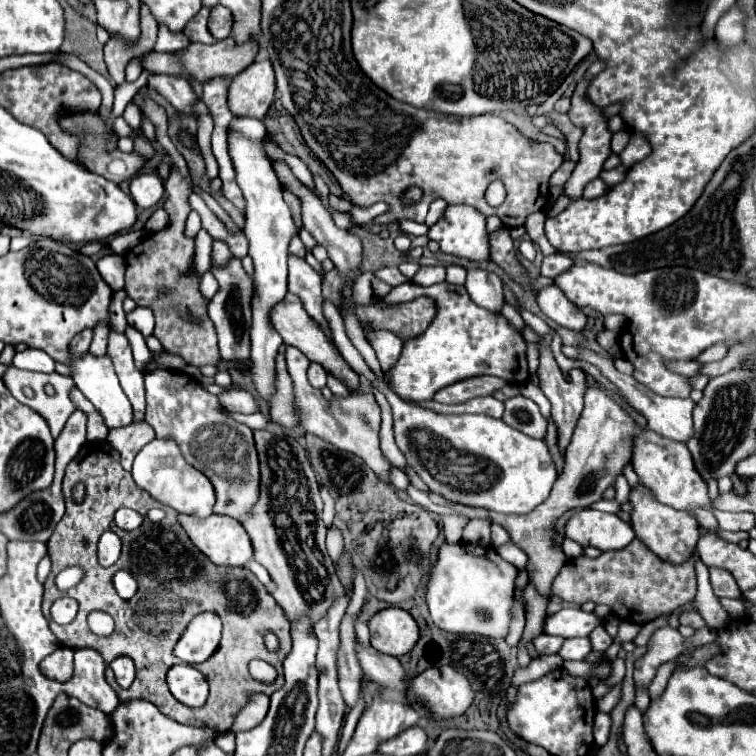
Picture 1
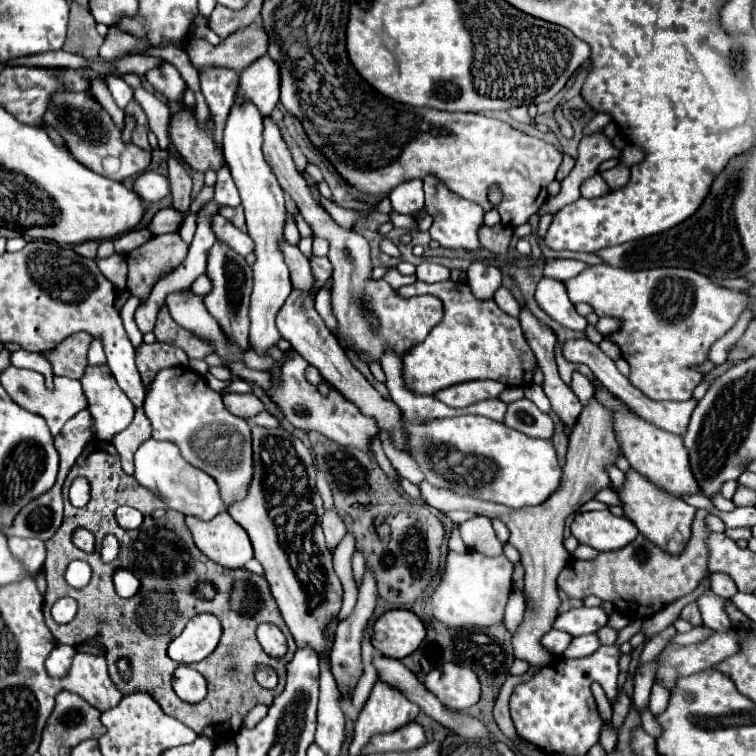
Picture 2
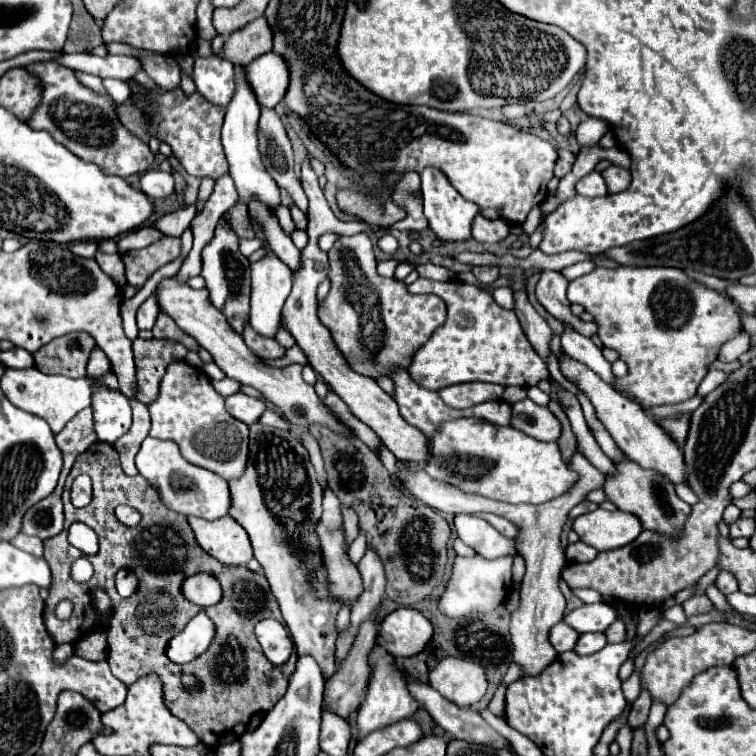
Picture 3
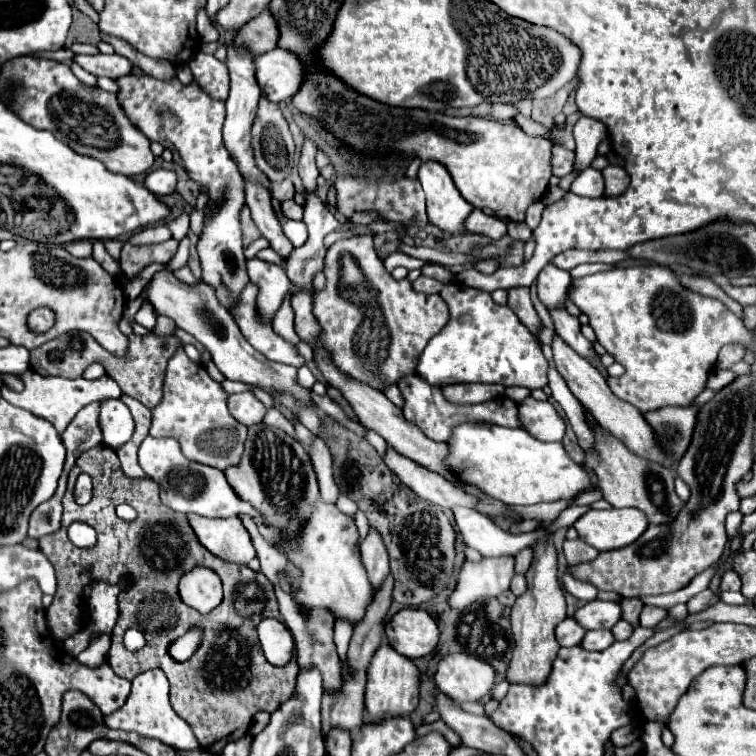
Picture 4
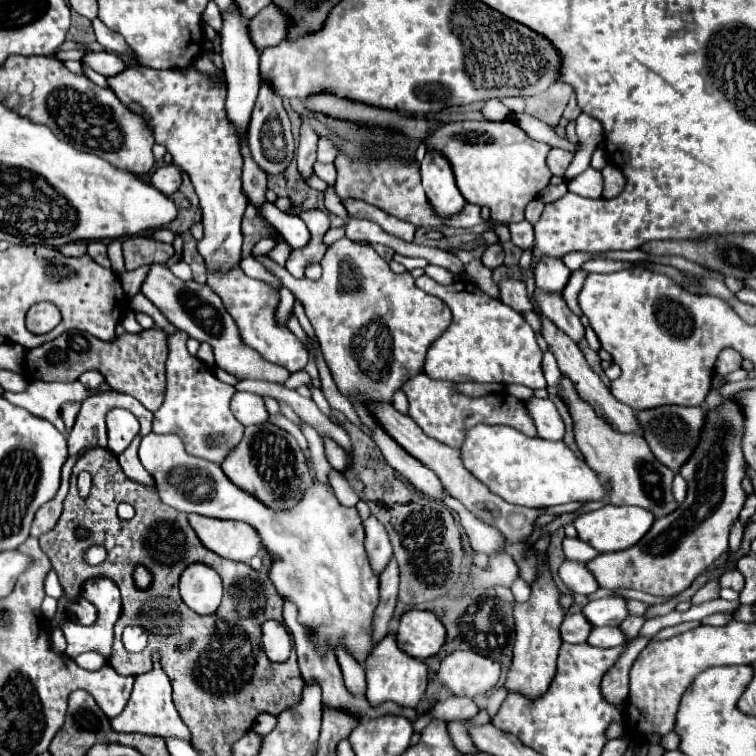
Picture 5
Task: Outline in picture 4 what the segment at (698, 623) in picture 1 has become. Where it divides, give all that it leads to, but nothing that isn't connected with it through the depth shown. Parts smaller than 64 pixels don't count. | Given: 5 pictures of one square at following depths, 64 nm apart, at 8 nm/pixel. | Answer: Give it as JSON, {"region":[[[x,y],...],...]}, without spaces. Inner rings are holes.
{"region":[[[706,588],[706,590],[702,590],[700,594],[696,594],[694,598],[690,598],[690,600],[688,600],[688,612],[690,612],[690,614],[702,612],[702,610],[706,610],[708,606],[716,604],[718,600],[720,600],[720,598],[718,598],[710,588]]]}

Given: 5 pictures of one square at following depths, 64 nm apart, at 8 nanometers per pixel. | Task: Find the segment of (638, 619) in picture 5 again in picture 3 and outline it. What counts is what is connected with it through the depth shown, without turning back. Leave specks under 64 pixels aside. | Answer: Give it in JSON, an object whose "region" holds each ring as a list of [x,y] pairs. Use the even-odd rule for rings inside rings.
{"region":[[[616,620],[604,634],[606,634],[608,642],[624,642],[626,640],[626,626],[624,626],[624,622]]]}

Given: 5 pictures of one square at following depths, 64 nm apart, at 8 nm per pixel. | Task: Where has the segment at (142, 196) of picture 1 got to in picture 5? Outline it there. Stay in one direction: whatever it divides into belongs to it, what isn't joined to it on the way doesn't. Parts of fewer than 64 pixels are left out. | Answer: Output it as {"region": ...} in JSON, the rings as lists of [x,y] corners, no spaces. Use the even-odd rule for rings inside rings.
{"region":[[[164,164],[150,176],[150,180],[152,186],[162,190],[166,196],[172,196],[182,184],[182,170],[176,164],[168,164],[168,166]]]}

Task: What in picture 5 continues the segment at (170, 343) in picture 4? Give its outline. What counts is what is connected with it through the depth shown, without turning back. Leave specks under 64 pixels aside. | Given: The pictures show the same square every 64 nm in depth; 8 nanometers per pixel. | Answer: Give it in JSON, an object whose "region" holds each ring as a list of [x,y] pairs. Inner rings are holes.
{"region":[[[158,328],[138,334],[120,334],[112,342],[104,342],[82,330],[70,330],[62,336],[26,352],[24,378],[42,382],[74,382],[80,374],[96,370],[118,392],[126,392],[140,400],[148,410],[156,412],[164,400],[164,362],[166,362],[166,332]]]}

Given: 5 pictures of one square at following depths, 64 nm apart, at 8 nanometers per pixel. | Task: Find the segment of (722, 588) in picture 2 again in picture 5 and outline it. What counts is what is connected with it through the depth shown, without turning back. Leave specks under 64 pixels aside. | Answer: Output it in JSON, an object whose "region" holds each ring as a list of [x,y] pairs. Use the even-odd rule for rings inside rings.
{"region":[[[738,570],[726,572],[726,574],[720,576],[720,586],[722,586],[722,588],[732,588],[732,590],[740,592],[740,590],[744,588],[744,576],[742,576]]]}

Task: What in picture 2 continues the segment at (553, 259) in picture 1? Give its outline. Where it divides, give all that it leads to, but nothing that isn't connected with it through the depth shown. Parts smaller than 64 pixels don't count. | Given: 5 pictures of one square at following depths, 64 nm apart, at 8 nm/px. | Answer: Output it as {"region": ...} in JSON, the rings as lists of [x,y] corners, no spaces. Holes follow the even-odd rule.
{"region":[[[556,258],[556,260],[550,260],[550,262],[544,266],[544,276],[558,278],[558,280],[566,280],[566,278],[574,278],[574,276],[578,276],[584,268],[586,268],[584,262]]]}

